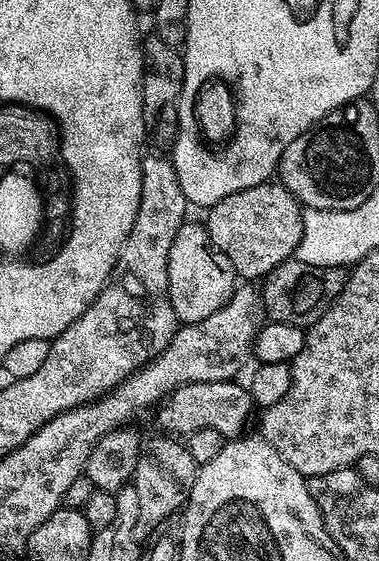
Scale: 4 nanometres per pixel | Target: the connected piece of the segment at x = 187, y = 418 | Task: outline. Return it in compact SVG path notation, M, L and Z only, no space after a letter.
M231 379L182 385L157 406L158 425L162 428L159 430L170 435L189 435L201 429L211 429L220 431L220 435L227 439L239 436L247 428L246 420L250 417L250 409L255 408L255 403L250 397L249 388L238 383Z

